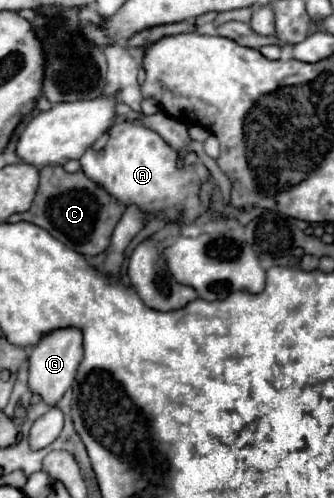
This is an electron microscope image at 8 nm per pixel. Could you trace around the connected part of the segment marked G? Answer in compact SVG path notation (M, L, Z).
M62 328L46 334L30 352L30 376L28 376L28 386L32 394L38 394L44 404L56 406L64 392L72 386L76 368L82 360L82 332L76 328Z

